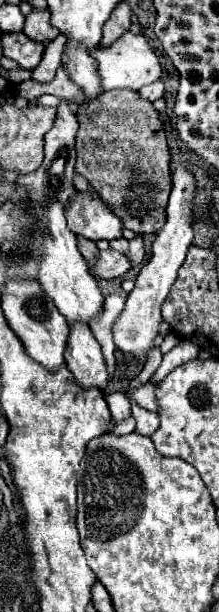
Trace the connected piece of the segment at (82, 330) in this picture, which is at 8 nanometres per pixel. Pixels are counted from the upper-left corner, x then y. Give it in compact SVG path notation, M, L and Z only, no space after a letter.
M84 323L70 325L68 347L66 347L66 365L74 373L74 377L84 387L106 389L108 371L106 361L100 351L100 343L92 335L90 327Z

